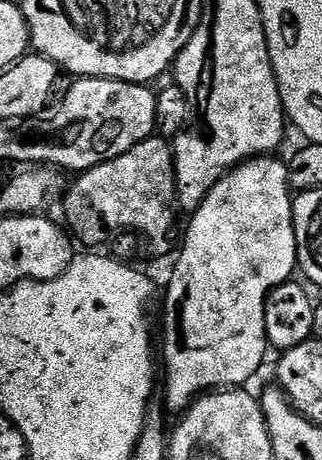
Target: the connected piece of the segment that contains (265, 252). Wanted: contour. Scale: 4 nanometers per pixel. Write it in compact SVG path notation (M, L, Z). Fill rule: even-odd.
M260 155L258 157L252 157L249 161L244 161L241 165L236 165L234 169L231 170L227 176L222 177L217 184L209 191L209 195L205 195L205 199L201 202L198 207L196 207L195 212L190 214L189 220L191 221L187 225L187 234L183 237L183 250L179 253L179 258L175 261L175 270L171 273L171 282L167 285L167 298L163 301L163 357L161 353L161 365L167 368L167 401L165 400L165 405L168 410L171 409L175 413L182 414L186 409L191 406L192 401L196 397L210 393L212 391L222 391L225 389L234 389L236 387L246 386L247 380L258 371L263 365L263 360L266 359L267 353L269 354L269 346L267 343L267 336L265 335L265 303L267 302L267 297L271 292L278 287L278 285L283 285L286 281L292 280L296 276L297 266L299 264L299 256L297 255L297 235L295 234L295 211L293 208L293 190L291 184L287 181L287 167L286 164L281 160L278 161L278 156L275 155Z

